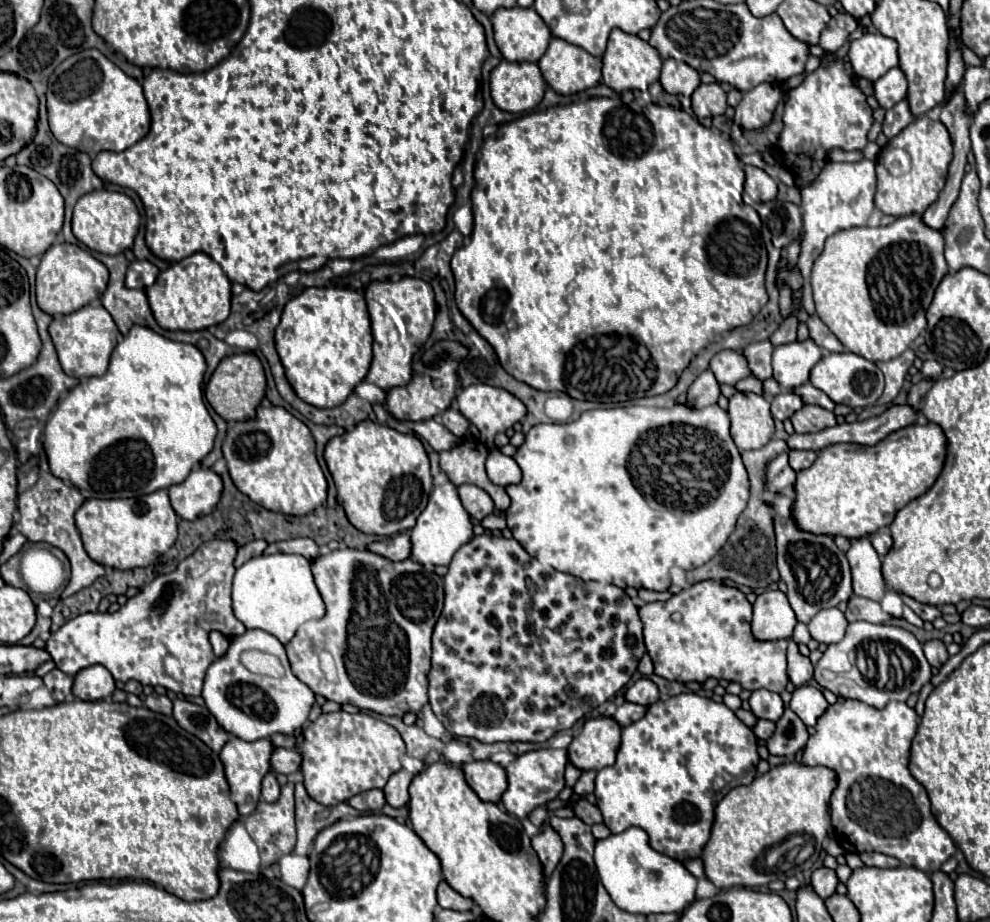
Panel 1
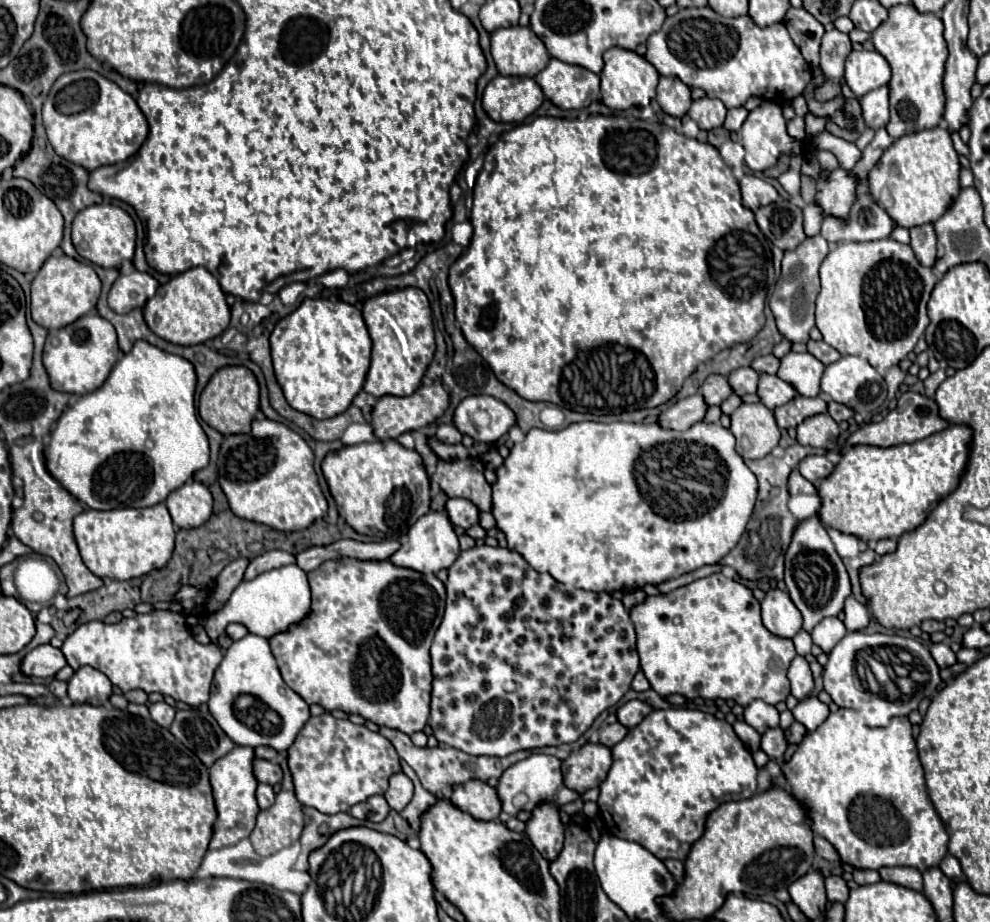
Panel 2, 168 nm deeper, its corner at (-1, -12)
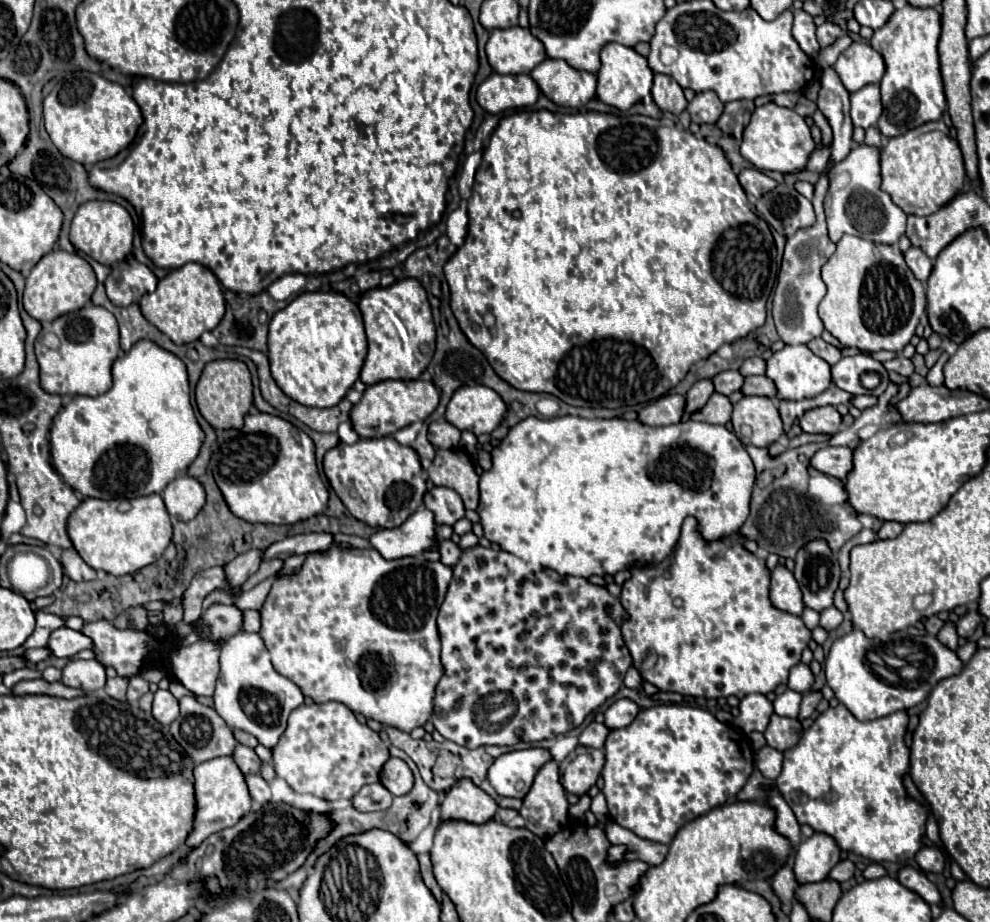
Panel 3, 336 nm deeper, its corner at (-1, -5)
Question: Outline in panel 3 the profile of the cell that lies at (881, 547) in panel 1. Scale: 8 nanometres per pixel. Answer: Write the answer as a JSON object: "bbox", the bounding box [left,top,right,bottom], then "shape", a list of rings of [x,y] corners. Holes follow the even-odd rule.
{"bbox":[878,522,902,538],"shape":[[[884,522],[878,530],[878,538],[896,538],[902,532],[902,524],[898,522]]]}

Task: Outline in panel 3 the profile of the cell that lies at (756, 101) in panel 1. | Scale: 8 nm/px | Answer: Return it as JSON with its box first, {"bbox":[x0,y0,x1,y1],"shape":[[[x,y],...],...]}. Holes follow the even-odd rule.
{"bbox":[740,102,816,174],"shape":[[[768,102],[752,112],[750,124],[744,130],[744,140],[740,144],[742,156],[748,162],[752,162],[754,168],[774,170],[780,174],[802,172],[814,150],[816,150],[816,142],[804,118],[798,116],[792,108],[784,108],[774,102]]]}

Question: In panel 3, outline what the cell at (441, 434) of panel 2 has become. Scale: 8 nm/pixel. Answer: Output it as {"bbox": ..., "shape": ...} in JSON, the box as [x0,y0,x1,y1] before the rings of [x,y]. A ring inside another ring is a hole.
{"bbox":[428,422,460,448],"shape":[[[432,422],[428,428],[428,440],[434,448],[456,448],[460,442],[460,430],[450,422]]]}

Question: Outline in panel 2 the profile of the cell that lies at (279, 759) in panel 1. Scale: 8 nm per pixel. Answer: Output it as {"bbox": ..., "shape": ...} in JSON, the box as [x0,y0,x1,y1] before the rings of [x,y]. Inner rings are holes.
{"bbox":[254,759,284,785],"shape":[[[254,759],[254,775],[260,783],[266,783],[266,785],[278,785],[284,777],[280,765],[266,759]]]}

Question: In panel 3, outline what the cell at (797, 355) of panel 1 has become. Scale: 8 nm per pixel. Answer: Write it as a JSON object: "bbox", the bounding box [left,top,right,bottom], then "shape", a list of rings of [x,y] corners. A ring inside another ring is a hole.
{"bbox":[740,376,776,398],"shape":[[[748,376],[748,378],[744,378],[744,384],[742,384],[740,392],[744,396],[768,396],[768,398],[774,398],[776,396],[776,386],[766,376]]]}

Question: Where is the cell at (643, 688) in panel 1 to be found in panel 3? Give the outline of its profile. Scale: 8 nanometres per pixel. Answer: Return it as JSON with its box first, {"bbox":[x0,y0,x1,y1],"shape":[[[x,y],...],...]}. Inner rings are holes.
{"bbox":[604,698,638,730],"shape":[[[622,698],[622,700],[616,700],[606,712],[604,712],[604,724],[608,730],[616,730],[616,728],[624,728],[628,726],[636,714],[638,714],[638,706],[628,700],[628,698]]]}

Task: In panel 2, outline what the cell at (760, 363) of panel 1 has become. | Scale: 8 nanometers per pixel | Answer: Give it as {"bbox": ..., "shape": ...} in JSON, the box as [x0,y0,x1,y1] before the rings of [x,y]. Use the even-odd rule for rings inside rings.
{"bbox":[728,367,760,397],"shape":[[[740,367],[738,371],[732,371],[728,375],[728,381],[730,381],[734,393],[738,393],[740,397],[746,393],[756,393],[758,379],[760,379],[760,373],[754,371],[752,367]]]}

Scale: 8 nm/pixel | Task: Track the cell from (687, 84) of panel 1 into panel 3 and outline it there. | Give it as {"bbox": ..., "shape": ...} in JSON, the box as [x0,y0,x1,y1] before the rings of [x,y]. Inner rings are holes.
{"bbox":[652,74,686,114],"shape":[[[656,74],[654,76],[654,86],[652,86],[652,98],[658,104],[660,110],[680,114],[686,108],[686,98],[680,88],[680,84],[666,76],[666,74]]]}

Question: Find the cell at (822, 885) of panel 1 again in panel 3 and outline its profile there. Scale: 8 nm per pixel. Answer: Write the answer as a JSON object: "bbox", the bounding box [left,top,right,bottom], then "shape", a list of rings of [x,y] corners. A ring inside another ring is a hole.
{"bbox":[828,860,854,882],"shape":[[[840,860],[840,862],[830,870],[830,876],[828,876],[828,878],[836,880],[836,882],[844,882],[844,880],[852,878],[852,874],[854,874],[854,862],[850,862],[850,860]]]}

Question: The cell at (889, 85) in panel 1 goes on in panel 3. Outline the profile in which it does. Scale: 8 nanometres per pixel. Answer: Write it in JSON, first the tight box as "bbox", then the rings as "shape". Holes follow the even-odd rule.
{"bbox":[850,84,882,128],"shape":[[[868,84],[866,88],[852,92],[850,94],[850,116],[854,126],[860,128],[870,128],[876,126],[880,114],[882,114],[882,104],[880,104],[880,88],[878,84]]]}

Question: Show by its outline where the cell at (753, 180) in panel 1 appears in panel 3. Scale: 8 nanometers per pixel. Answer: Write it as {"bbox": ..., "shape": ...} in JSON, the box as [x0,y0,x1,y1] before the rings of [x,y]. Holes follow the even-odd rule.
{"bbox":[738,168,776,198],"shape":[[[754,168],[742,170],[742,172],[738,174],[738,180],[740,180],[744,192],[750,194],[750,196],[756,196],[756,198],[764,196],[766,192],[770,192],[770,190],[776,186],[776,182],[774,182],[772,178],[768,178],[764,172],[754,170]]]}

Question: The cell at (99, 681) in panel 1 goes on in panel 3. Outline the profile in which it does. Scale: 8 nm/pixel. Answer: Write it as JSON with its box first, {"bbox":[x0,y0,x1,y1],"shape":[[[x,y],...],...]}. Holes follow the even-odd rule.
{"bbox":[62,660,106,692],"shape":[[[68,660],[62,670],[62,682],[72,688],[94,692],[98,688],[104,688],[106,672],[98,660]]]}

